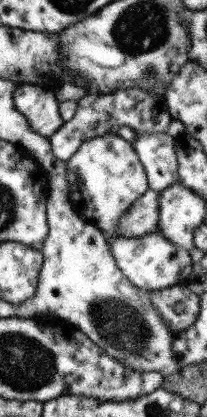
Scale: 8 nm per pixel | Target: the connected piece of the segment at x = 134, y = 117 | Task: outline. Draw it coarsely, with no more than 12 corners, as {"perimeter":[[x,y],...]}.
{"perimeter":[[135,87],[89,93],[49,136],[57,159],[84,141],[116,133],[164,133],[164,99]]}

